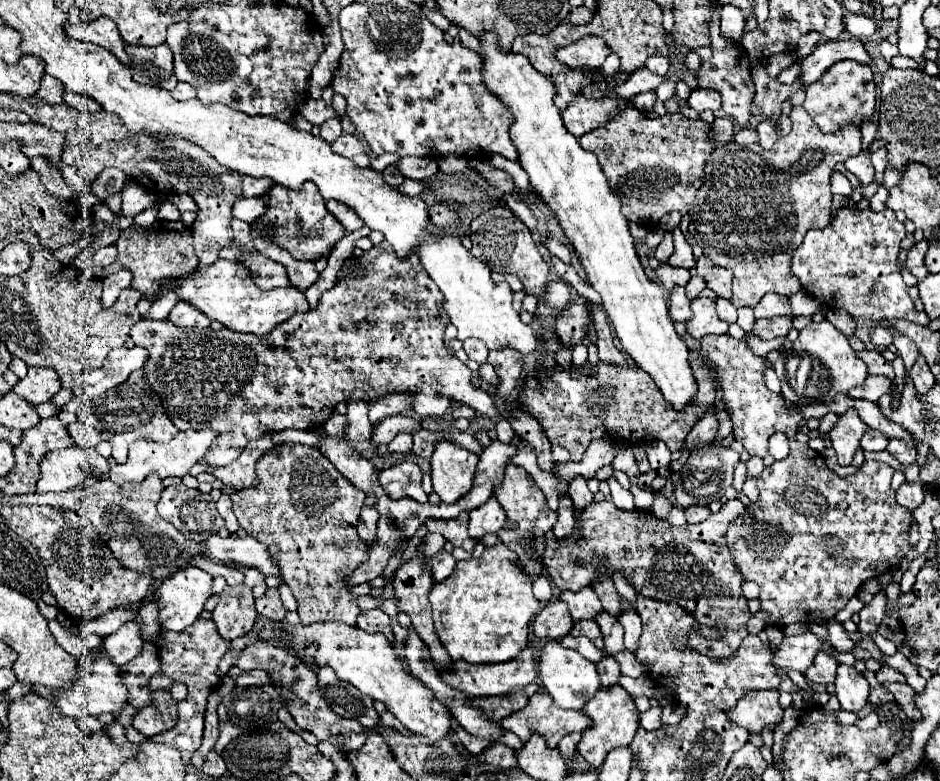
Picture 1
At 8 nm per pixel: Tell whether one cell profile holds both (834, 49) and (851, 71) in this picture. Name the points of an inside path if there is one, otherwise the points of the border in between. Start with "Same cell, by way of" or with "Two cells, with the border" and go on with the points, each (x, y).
Two cells, with the border (805, 87), (809, 84), (817, 83), (817, 80), (820, 80), (821, 76), (837, 62), (854, 60), (855, 62), (869, 65)

